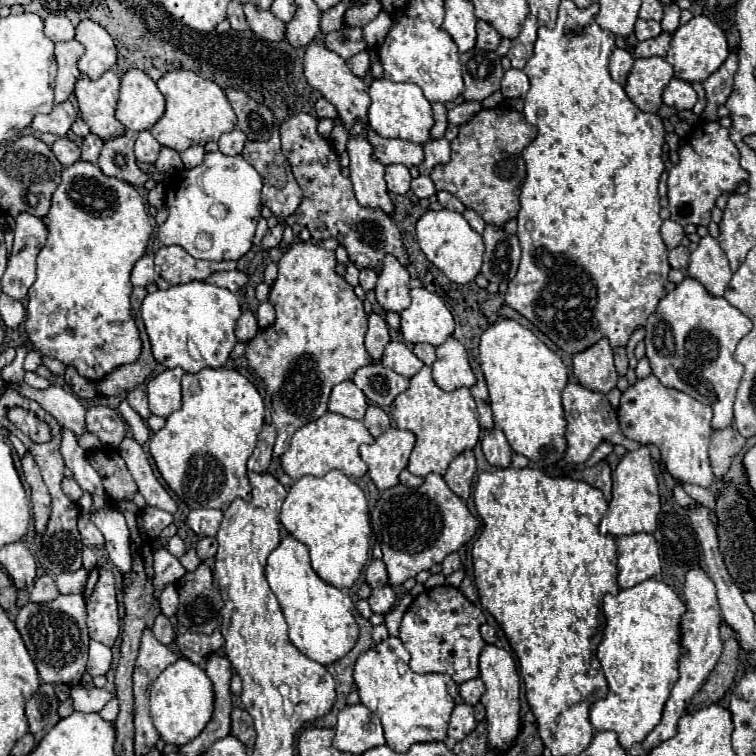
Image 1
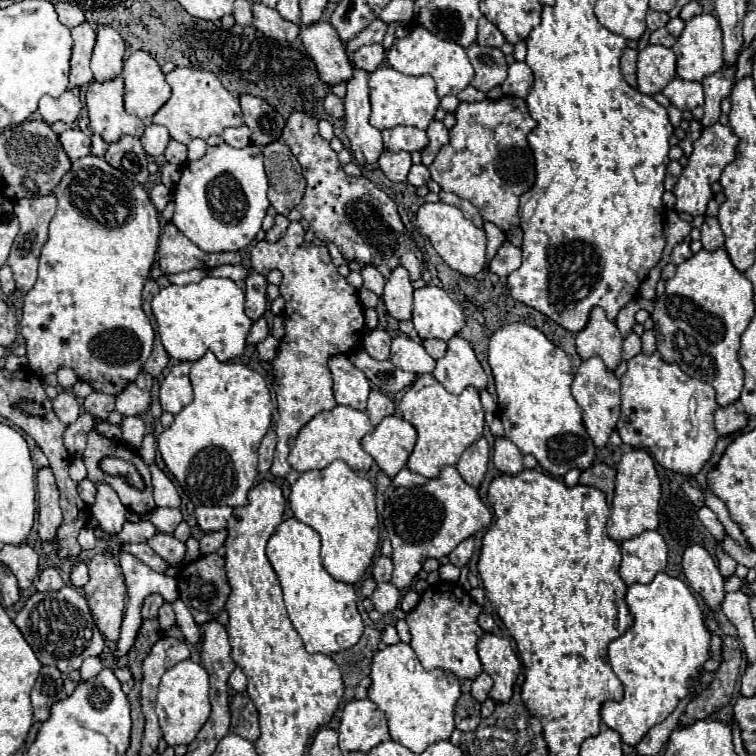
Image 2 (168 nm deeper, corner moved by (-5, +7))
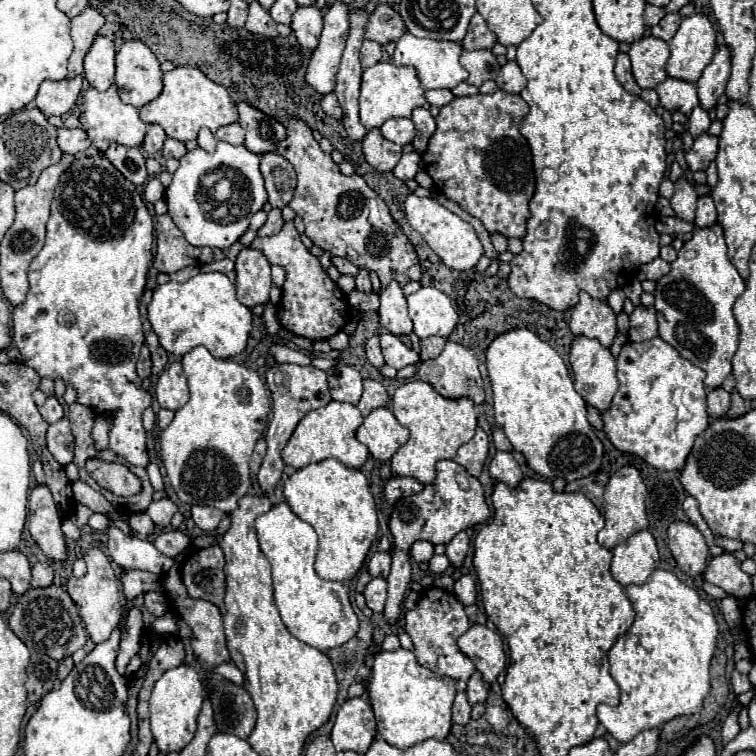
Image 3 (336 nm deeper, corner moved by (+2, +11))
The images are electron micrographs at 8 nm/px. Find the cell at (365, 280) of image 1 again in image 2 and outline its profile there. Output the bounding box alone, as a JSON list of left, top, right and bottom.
[361,265,385,293]

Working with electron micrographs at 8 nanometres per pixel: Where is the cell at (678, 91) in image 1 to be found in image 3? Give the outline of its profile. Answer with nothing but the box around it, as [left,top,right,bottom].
[656,77,698,115]

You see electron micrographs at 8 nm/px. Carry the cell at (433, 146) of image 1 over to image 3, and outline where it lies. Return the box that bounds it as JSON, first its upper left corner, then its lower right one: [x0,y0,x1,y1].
[412,107,436,155]

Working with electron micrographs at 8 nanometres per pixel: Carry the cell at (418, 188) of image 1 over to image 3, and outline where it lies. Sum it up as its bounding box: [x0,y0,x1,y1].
[392,151,422,181]

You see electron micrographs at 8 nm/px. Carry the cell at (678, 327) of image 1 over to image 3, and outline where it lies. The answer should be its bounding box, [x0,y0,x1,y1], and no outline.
[654,223,744,389]

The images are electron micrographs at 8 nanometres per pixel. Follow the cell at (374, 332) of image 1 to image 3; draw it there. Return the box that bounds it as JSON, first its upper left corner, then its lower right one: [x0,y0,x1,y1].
[366,337,386,369]

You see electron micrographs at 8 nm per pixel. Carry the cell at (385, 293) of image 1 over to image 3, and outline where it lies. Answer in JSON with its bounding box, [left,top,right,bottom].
[380,281,412,337]

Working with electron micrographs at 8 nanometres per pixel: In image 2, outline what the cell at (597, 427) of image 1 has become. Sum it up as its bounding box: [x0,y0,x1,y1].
[571,357,619,449]

